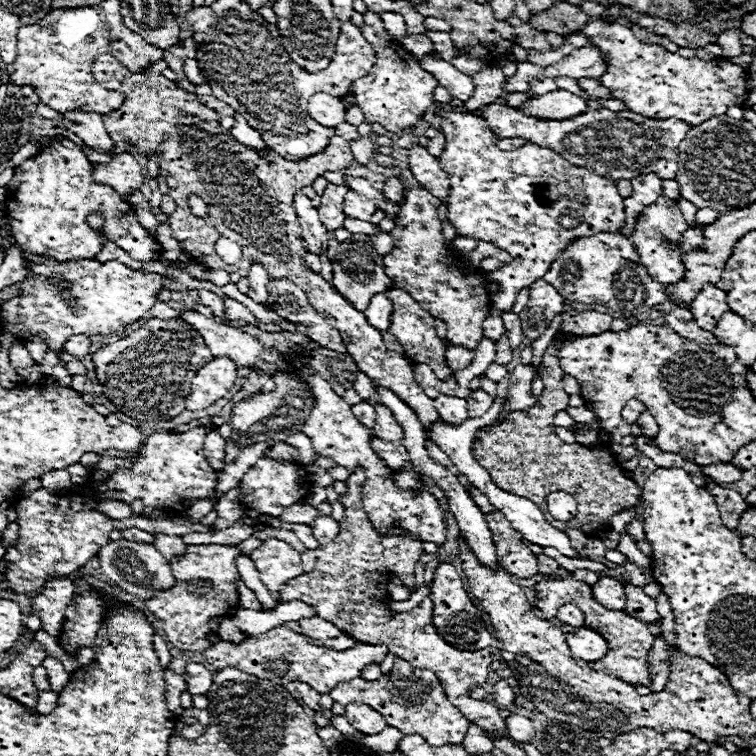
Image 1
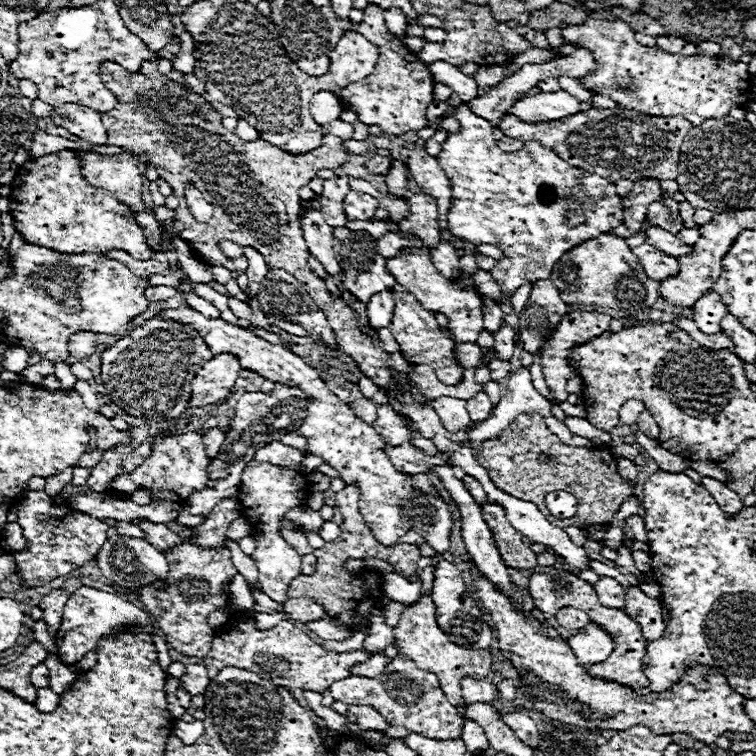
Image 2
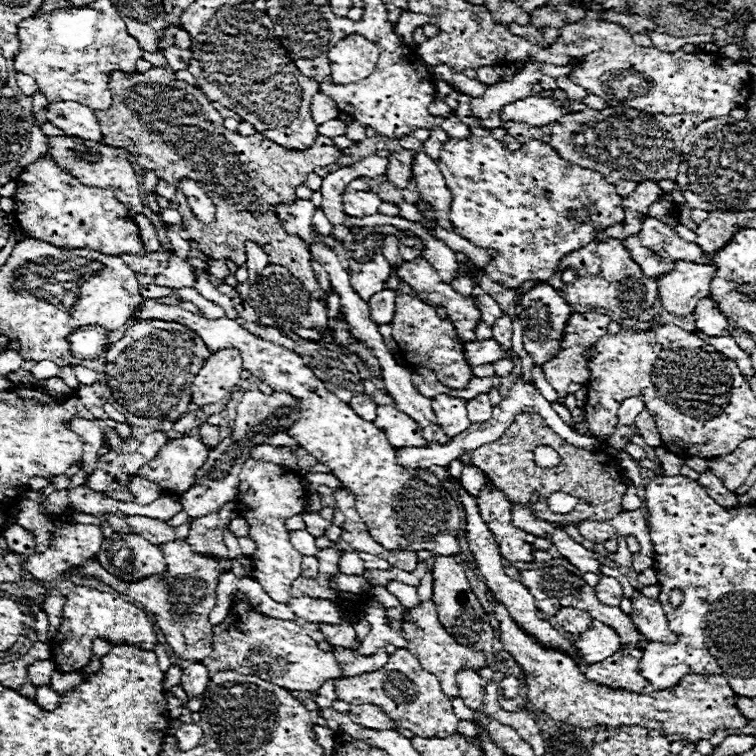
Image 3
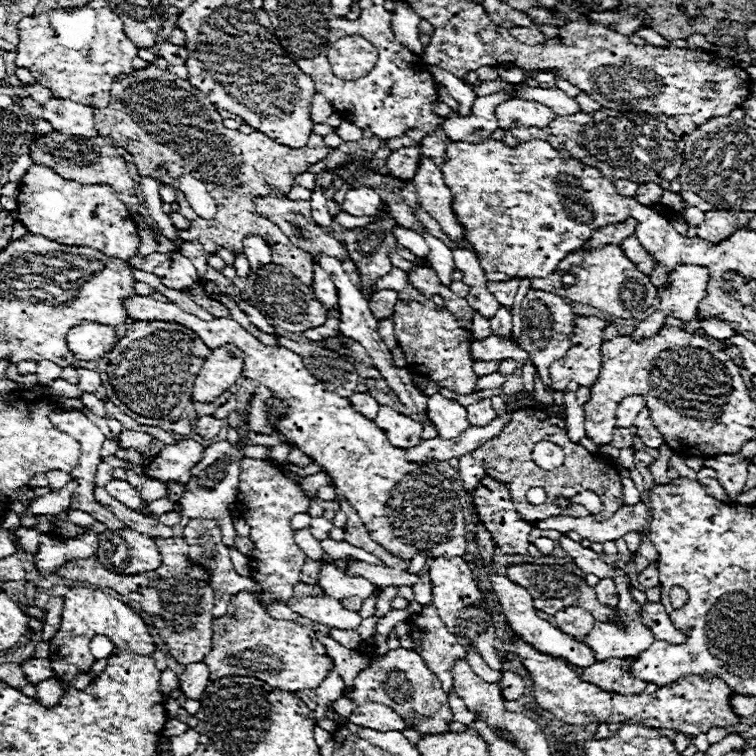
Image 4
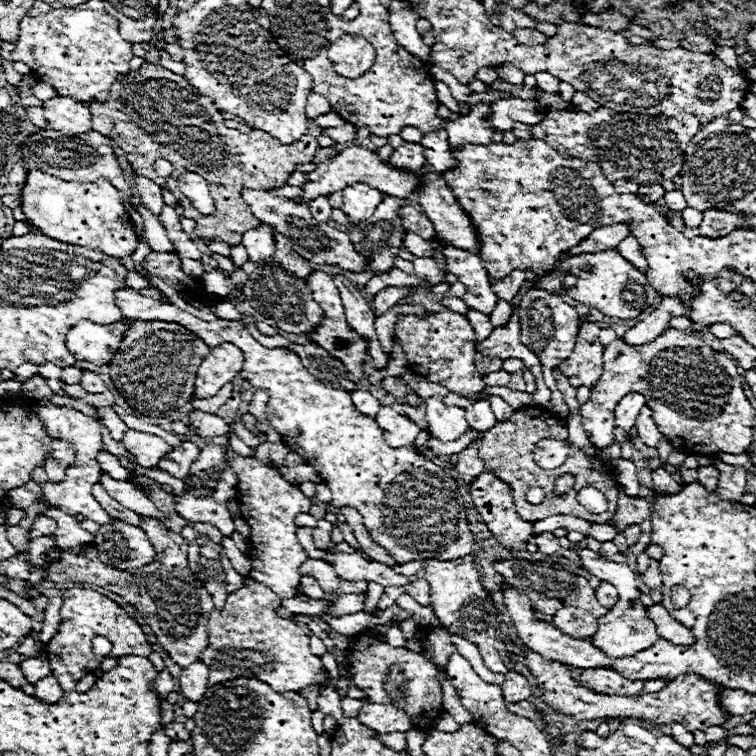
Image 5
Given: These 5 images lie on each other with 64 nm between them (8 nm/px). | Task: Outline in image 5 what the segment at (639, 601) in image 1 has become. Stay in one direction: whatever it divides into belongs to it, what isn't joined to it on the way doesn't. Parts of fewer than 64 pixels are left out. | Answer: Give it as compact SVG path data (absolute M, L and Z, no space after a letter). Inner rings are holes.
M654 604L654 606L648 606L648 618L656 624L656 632L672 642L672 644L680 644L680 646L688 646L688 644L694 644L694 636L688 628L684 628L682 624L678 624L666 610L662 604Z

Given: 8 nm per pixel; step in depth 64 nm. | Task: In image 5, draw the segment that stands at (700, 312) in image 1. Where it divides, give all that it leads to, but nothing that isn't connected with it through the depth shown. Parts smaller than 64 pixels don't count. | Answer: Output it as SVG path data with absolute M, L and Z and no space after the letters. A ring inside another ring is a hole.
M710 324L708 326L708 332L712 334L712 336L716 336L716 338L730 338L730 336L736 336L736 330L732 328L732 326L728 326L728 324Z

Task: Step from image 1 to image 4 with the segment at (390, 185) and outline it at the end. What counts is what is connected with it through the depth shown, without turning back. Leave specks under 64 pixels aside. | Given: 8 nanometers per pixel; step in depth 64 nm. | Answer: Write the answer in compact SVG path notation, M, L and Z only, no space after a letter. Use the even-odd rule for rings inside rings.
M400 148L400 150L392 150L392 154L386 160L386 170L392 172L392 176L396 176L398 180L412 180L412 176L416 174L416 166L420 160L420 148Z

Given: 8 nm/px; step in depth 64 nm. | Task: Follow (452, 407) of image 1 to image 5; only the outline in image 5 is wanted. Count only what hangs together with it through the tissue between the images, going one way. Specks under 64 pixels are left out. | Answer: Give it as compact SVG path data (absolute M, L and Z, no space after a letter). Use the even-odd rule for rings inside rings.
M440 396L426 400L426 420L432 436L442 442L452 442L468 430L464 408L446 406Z

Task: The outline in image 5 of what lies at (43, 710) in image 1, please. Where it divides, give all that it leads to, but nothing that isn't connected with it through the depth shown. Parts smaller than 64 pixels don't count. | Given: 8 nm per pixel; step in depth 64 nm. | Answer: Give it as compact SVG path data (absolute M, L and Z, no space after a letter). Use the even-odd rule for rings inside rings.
M46 676L46 678L38 680L38 682L34 684L34 688L36 688L36 694L34 694L34 696L36 696L38 700L46 702L46 704L56 704L56 702L62 698L62 694L64 694L64 690L60 688L60 684L56 682L54 676Z

